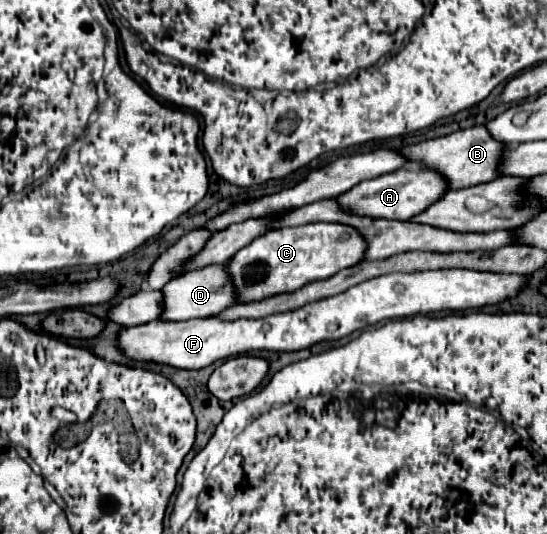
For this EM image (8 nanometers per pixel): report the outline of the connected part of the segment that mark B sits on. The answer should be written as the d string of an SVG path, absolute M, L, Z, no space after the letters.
M485 126L457 130L449 136L425 140L415 146L403 146L403 154L407 154L407 158L411 158L413 162L421 166L435 166L439 168L439 174L447 174L447 182L451 182L451 190L475 186L475 184L491 182L499 178L497 166L501 162L501 150L503 150L503 144L493 140Z

